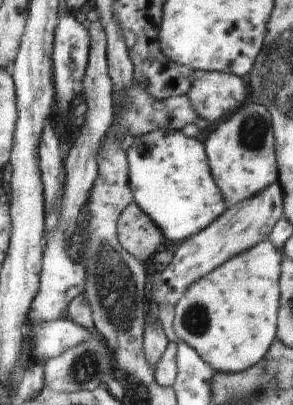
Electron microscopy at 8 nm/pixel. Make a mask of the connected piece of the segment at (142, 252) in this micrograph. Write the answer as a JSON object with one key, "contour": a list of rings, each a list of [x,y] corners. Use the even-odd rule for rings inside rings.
{"contour":[[[134,202],[134,207],[122,215],[122,243],[126,243],[126,252],[130,255],[138,255],[138,260],[146,262],[148,257],[152,257],[158,252],[158,247],[162,245],[162,233],[158,231],[157,225],[149,215],[142,211]]]}

